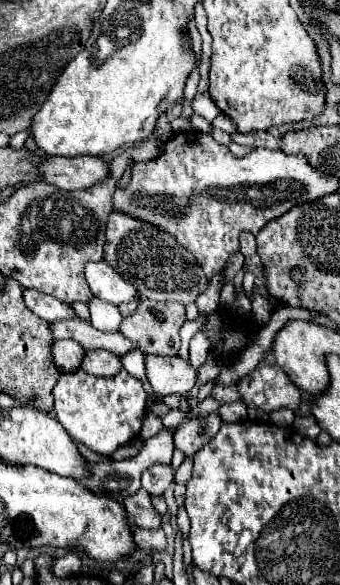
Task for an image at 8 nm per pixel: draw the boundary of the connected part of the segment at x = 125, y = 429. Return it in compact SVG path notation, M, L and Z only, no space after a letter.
M125 368L109 378L95 378L83 370L63 372L53 388L55 416L65 426L67 434L85 444L97 454L109 456L119 446L129 444L141 430L147 406L143 382L131 376Z

